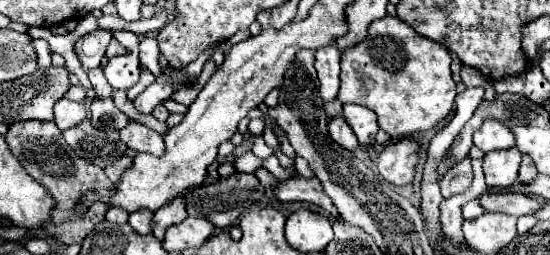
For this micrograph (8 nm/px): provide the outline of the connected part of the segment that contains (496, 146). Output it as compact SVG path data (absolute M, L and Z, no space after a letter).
M485 120L481 128L473 136L475 146L479 146L483 152L491 150L503 150L503 148L513 148L513 132L497 120Z

